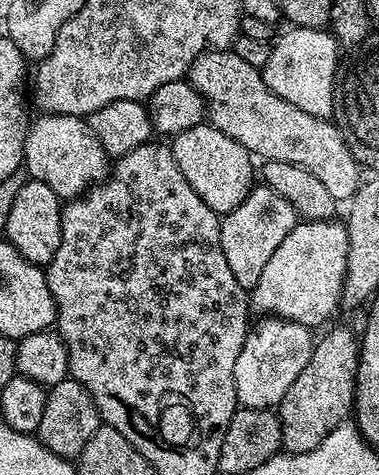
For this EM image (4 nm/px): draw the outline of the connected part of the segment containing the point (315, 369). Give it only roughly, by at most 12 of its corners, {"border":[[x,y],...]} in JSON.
{"border":[[328,326],[280,401],[282,450],[309,453],[355,406],[360,336]]}

